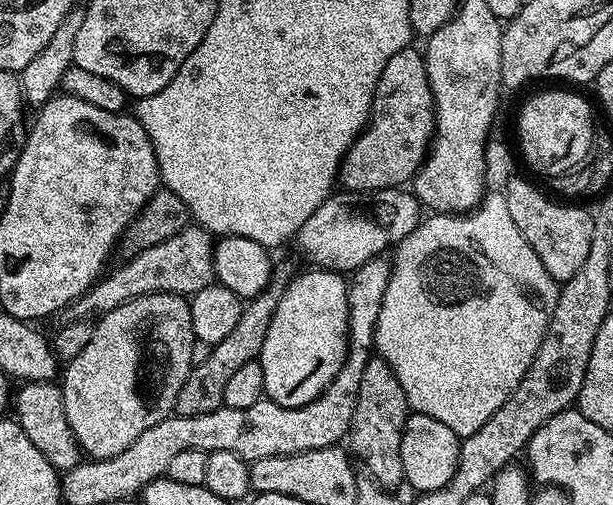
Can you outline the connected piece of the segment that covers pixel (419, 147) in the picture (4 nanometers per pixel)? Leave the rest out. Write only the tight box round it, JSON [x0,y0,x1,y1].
[338,46,436,194]

